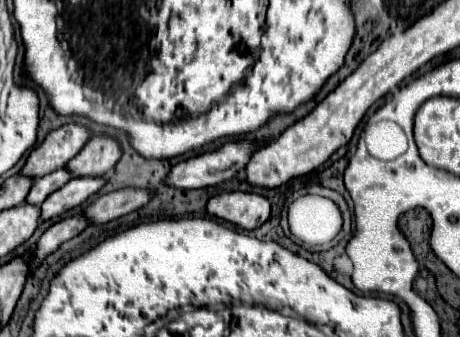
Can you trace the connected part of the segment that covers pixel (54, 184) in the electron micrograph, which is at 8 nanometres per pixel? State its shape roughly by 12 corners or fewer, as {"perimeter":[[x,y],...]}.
{"perimeter":[[58,168],[34,180],[26,202],[42,204],[72,176]]}

